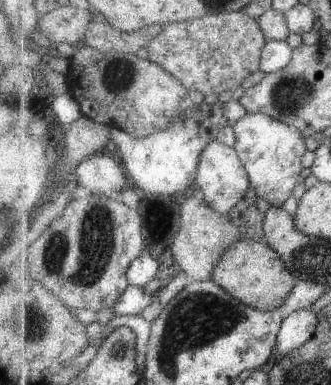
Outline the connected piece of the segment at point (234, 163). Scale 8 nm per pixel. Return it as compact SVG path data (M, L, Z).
M220 139L210 142L206 150L202 152L200 164L198 164L197 185L199 194L210 206L218 212L230 212L246 194L246 190L251 186L249 170L246 170L245 163L242 162L235 147L228 146Z

